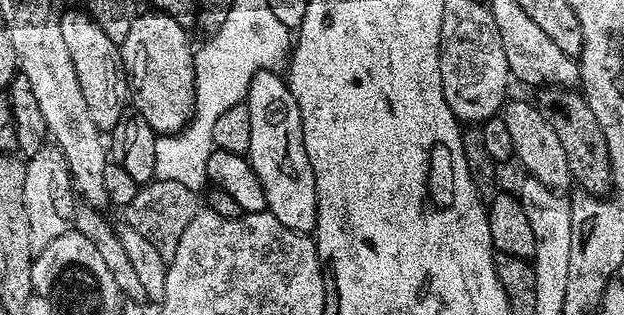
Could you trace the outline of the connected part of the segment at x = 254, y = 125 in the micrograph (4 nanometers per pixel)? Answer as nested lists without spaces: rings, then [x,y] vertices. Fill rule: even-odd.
[[[260,71],[251,79],[244,101],[251,113],[251,145],[247,158],[255,169],[255,177],[259,177],[259,185],[263,185],[267,210],[283,221],[287,229],[313,233],[317,230],[315,173],[311,169],[311,161],[307,161],[307,149],[303,145],[299,105],[295,105],[288,82],[279,76],[277,71]]]

